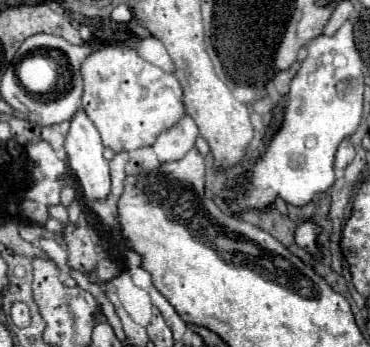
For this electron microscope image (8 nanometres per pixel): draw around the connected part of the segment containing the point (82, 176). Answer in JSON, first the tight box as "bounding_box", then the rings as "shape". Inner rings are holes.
{"bounding_box":[65,110,111,200],"shape":[[[81,110],[77,112],[77,116],[73,116],[71,120],[71,130],[65,136],[65,154],[67,154],[67,164],[71,168],[71,172],[77,176],[77,180],[83,186],[83,194],[85,200],[103,200],[109,196],[111,192],[111,180],[109,180],[109,162],[103,158],[103,144],[101,144],[101,136],[97,132],[97,128],[93,126],[93,122],[87,118],[87,114]]]}

